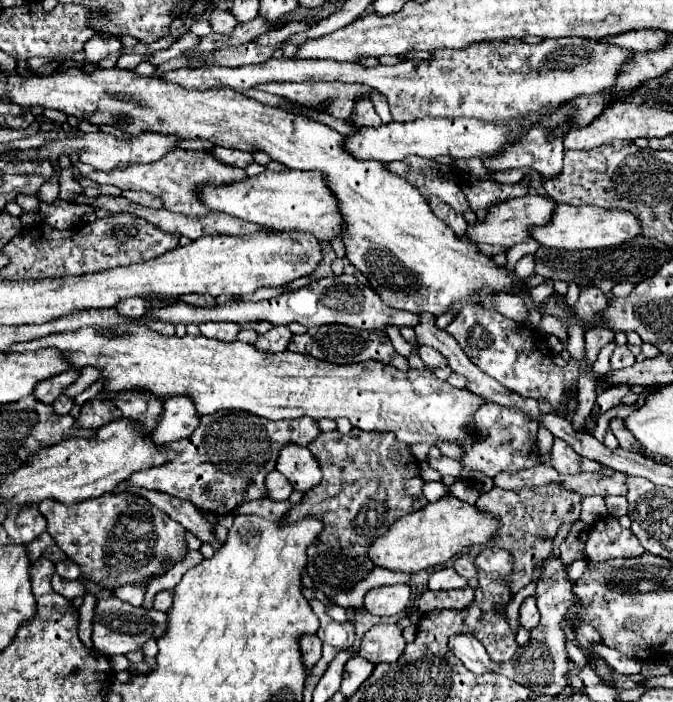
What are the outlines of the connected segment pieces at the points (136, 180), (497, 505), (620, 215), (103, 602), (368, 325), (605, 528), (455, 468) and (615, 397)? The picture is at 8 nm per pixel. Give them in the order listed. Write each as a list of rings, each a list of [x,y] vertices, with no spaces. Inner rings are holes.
[[[174,149],[170,153],[166,153],[162,159],[154,161],[154,163],[140,163],[140,165],[130,165],[126,169],[114,169],[110,173],[104,171],[92,171],[86,175],[86,179],[92,179],[100,185],[114,185],[122,191],[126,189],[134,189],[134,191],[148,191],[156,197],[160,197],[164,201],[164,209],[174,211],[174,213],[182,213],[182,215],[190,215],[190,217],[200,217],[200,215],[208,215],[210,211],[204,209],[204,205],[200,203],[196,189],[204,183],[234,183],[234,181],[242,181],[246,179],[244,169],[240,167],[232,167],[232,165],[224,165],[220,163],[210,151],[184,151],[184,149]]]
[[[554,483],[544,487],[522,487],[518,491],[504,491],[494,487],[488,493],[480,495],[480,499],[476,501],[476,509],[490,513],[498,521],[502,521],[502,529],[494,533],[490,543],[508,549],[514,555],[514,573],[510,583],[512,595],[530,583],[534,565],[552,553],[552,541],[558,529],[564,523],[576,523],[580,519],[580,503],[582,497],[578,493],[566,491]]]
[[[558,203],[554,207],[552,219],[546,225],[530,229],[530,237],[536,239],[540,245],[552,247],[552,249],[566,249],[566,251],[612,247],[612,245],[630,241],[636,235],[640,235],[640,221],[628,211],[620,211],[620,209],[608,211],[608,209],[600,209],[600,207],[592,207],[592,205],[574,207],[574,205],[566,205],[566,203]]]
[[[118,597],[98,599],[92,619],[92,643],[94,649],[106,657],[112,657],[116,653],[130,653],[142,647],[148,639],[158,639],[164,635],[166,629],[166,613],[156,609],[142,609],[132,607],[126,601],[120,601]]]
[[[342,275],[342,277],[326,277],[312,281],[308,287],[300,287],[290,293],[282,293],[272,299],[264,299],[258,303],[246,303],[246,301],[232,301],[218,307],[192,307],[186,303],[176,303],[170,307],[162,307],[156,311],[148,311],[152,317],[168,323],[206,323],[206,321],[232,321],[238,325],[268,321],[272,325],[288,325],[288,323],[300,323],[306,327],[320,327],[320,325],[348,325],[360,331],[378,331],[386,329],[388,325],[396,327],[416,327],[420,323],[420,315],[412,313],[396,313],[396,309],[388,309],[386,305],[380,305],[380,297],[372,293],[372,287],[368,285],[368,279],[362,275]]]
[[[604,517],[592,525],[586,541],[588,561],[606,561],[608,557],[638,557],[644,547],[630,529],[620,527],[614,517]]]
[[[441,457],[439,458],[439,462],[437,462],[435,459],[429,460],[430,466],[439,471],[439,473],[444,476],[453,476],[456,477],[460,474],[460,471],[462,471],[462,464],[460,461],[454,460],[449,457]]]
[[[616,387],[616,389],[604,389],[598,393],[596,397],[596,403],[594,403],[594,411],[592,411],[592,417],[594,421],[598,421],[600,415],[604,415],[608,409],[620,405],[620,399],[624,395],[630,393],[630,387]]]

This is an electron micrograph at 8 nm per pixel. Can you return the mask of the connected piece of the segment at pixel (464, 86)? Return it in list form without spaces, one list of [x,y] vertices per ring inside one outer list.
[[[564,37],[564,39],[548,39],[536,45],[528,45],[524,41],[508,39],[508,41],[480,41],[476,45],[468,45],[464,49],[436,49],[426,61],[402,61],[398,65],[376,65],[364,67],[360,63],[338,63],[338,61],[304,61],[304,59],[268,59],[260,65],[244,65],[238,69],[230,67],[200,67],[200,69],[176,69],[164,73],[166,81],[178,81],[186,89],[212,89],[212,87],[230,87],[230,89],[250,89],[260,83],[270,81],[342,81],[342,83],[362,83],[376,91],[380,91],[388,103],[394,121],[414,121],[422,117],[476,117],[484,121],[492,121],[496,125],[508,123],[512,117],[522,117],[536,109],[558,107],[562,101],[570,101],[578,95],[598,93],[616,81],[618,69],[624,61],[632,57],[628,49],[616,49],[616,45],[604,45],[592,39],[580,37]]]

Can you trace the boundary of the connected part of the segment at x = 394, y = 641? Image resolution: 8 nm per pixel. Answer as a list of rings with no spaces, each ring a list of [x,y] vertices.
[[[374,625],[362,639],[360,655],[372,663],[394,663],[404,651],[402,627],[398,625]]]

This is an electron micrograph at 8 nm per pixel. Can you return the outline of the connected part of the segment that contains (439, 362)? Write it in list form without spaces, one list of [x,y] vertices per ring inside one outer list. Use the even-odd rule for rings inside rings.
[[[420,347],[420,349],[418,349],[418,355],[420,355],[420,359],[424,361],[424,365],[430,367],[430,369],[434,369],[434,367],[446,367],[446,365],[448,365],[446,357],[444,357],[440,351],[432,349],[432,347]]]

